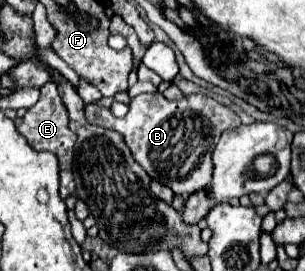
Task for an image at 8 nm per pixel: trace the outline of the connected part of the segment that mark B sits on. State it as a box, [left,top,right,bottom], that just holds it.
[86,93,240,197]

